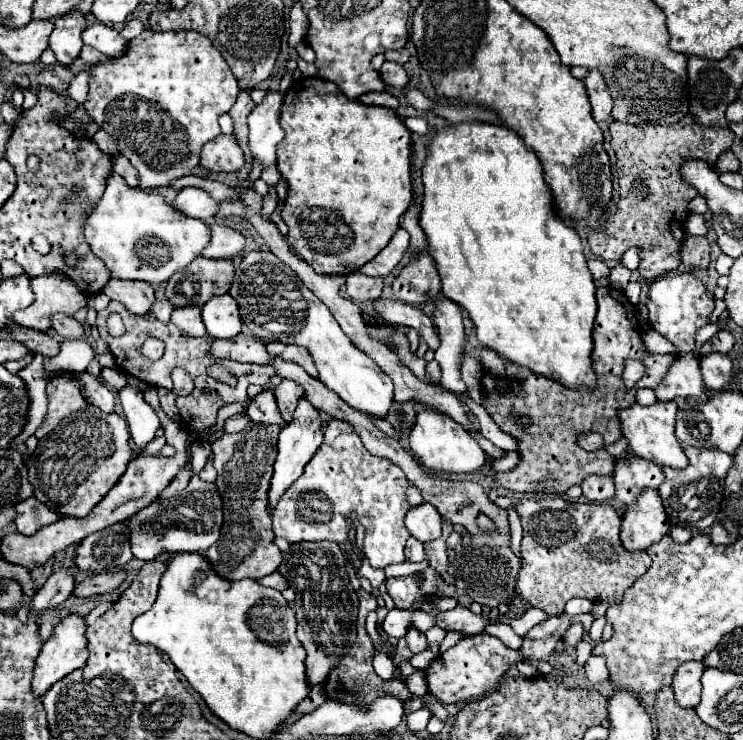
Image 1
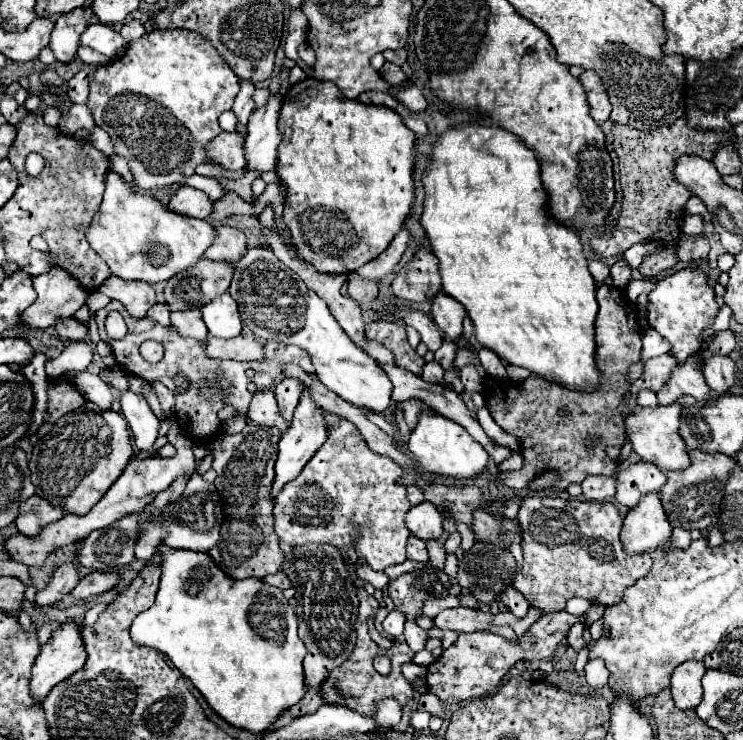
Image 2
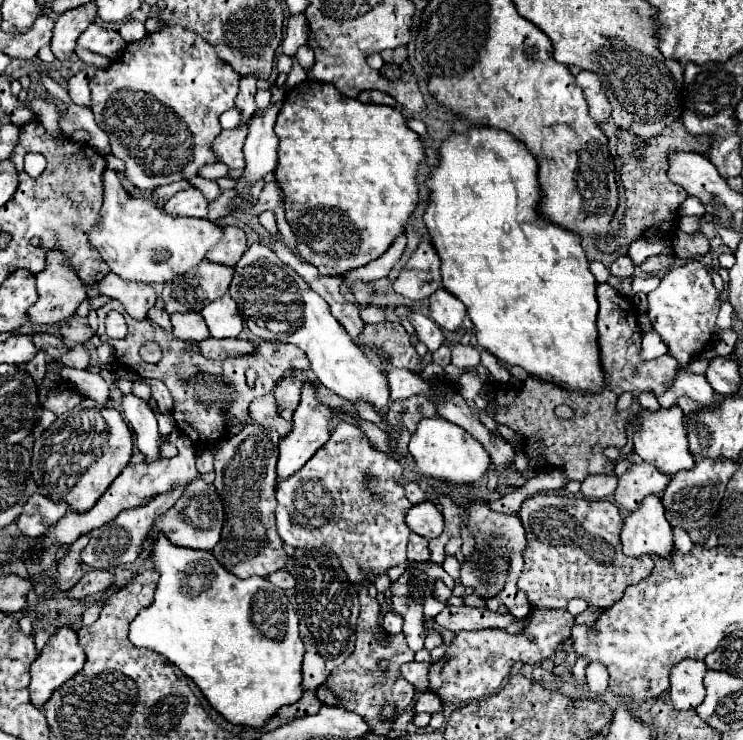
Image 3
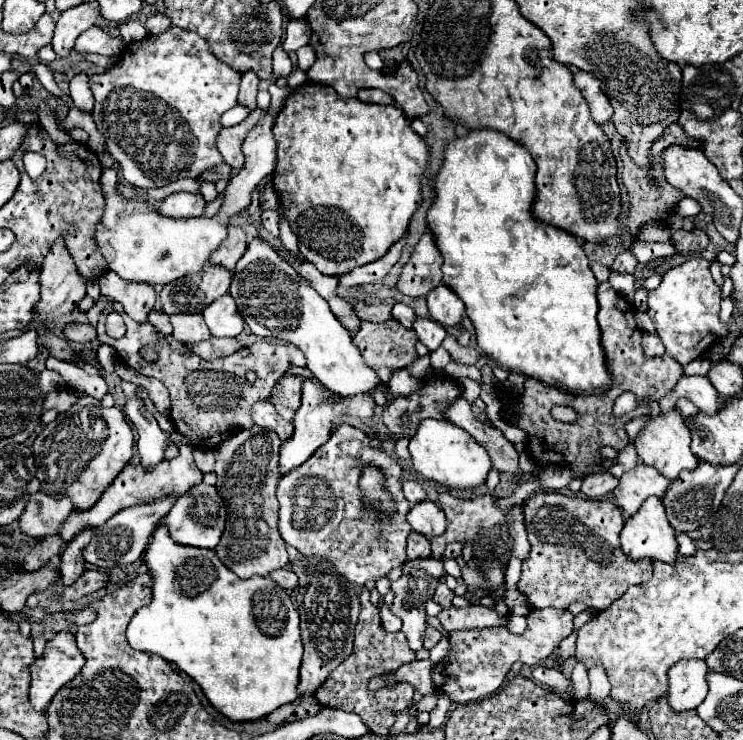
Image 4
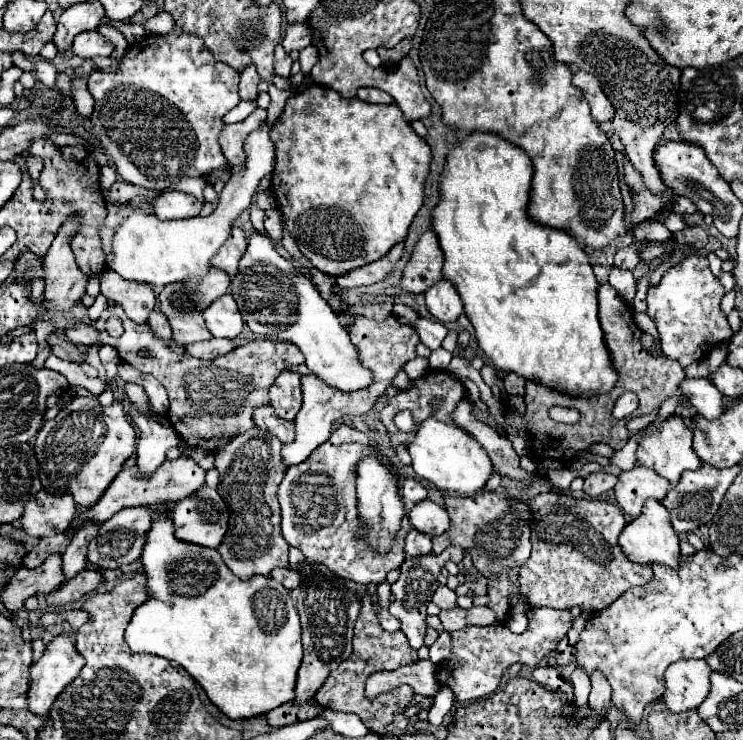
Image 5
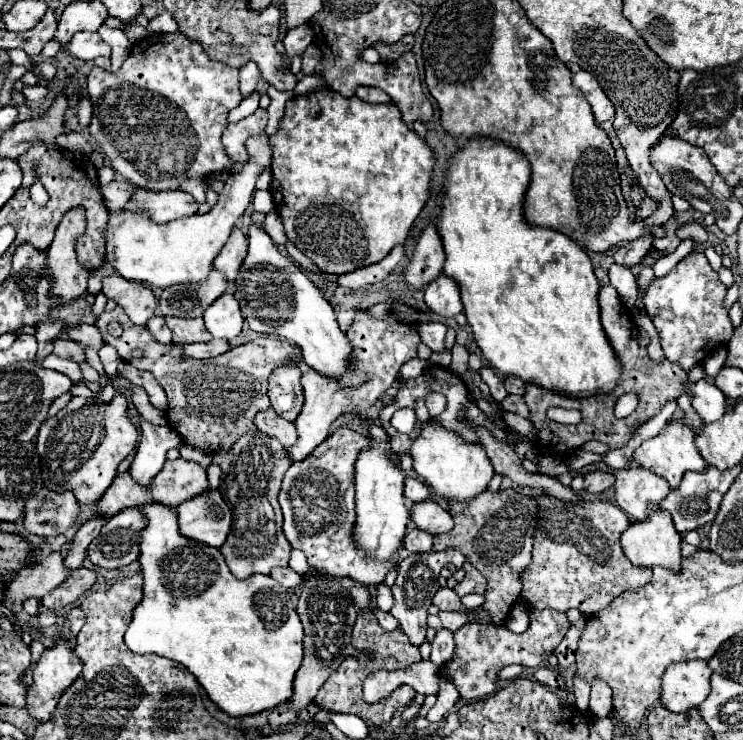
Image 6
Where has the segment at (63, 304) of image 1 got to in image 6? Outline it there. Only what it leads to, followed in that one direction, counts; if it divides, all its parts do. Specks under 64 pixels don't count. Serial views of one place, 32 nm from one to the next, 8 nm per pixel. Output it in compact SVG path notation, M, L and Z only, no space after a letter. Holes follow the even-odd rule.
M72 208L64 214L62 222L56 228L56 236L54 242L48 248L48 276L52 278L52 294L62 298L62 304L78 298L82 292L86 292L86 282L88 282L88 268L84 268L78 262L76 256L76 240L84 234L86 228L86 218L84 218L84 208Z

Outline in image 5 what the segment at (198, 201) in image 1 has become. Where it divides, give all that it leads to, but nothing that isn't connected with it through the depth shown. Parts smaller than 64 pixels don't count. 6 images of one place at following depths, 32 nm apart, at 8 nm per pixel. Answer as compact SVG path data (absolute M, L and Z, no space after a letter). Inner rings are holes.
M168 190L156 198L150 198L148 208L154 216L158 216L158 220L178 220L198 216L202 202L198 202L194 196L186 192Z

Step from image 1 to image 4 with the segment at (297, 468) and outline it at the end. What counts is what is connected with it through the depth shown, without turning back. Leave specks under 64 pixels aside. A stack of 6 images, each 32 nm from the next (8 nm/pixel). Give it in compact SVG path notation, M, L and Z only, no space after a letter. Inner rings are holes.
M316 378L302 380L302 406L298 408L298 412L294 416L294 434L290 440L282 442L282 446L280 446L280 472L282 474L304 464L316 452L316 448L320 448L324 442L328 442L336 418L340 418L340 416L370 418L374 412L376 404L374 404L372 396L348 396L348 398L336 396L336 400L324 400L324 396L320 396L320 388L324 388L324 384L320 384L320 380L316 380Z

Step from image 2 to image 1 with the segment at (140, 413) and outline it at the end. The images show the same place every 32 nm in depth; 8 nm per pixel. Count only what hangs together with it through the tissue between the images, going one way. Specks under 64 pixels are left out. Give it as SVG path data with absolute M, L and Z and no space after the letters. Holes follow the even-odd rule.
M126 386L120 390L120 400L122 400L122 408L126 414L126 422L134 444L138 448L146 448L156 438L156 430L160 428L158 416L146 404L144 396L132 386Z

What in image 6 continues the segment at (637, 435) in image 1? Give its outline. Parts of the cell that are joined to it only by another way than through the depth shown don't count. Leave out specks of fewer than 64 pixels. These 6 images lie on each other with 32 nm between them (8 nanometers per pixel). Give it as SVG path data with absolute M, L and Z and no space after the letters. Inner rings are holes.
M682 420L676 422L668 422L666 428L658 434L644 441L633 454L638 464L646 469L653 471L656 476L664 478L670 488L676 488L684 476L684 472L692 470L692 472L704 472L710 468L710 464L704 460L704 456L700 456L700 450L696 448L696 434L684 426Z

